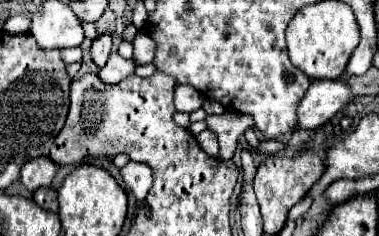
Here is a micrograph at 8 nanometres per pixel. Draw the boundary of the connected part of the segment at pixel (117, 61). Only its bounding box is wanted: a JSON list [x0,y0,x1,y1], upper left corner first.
[99,52,135,84]

